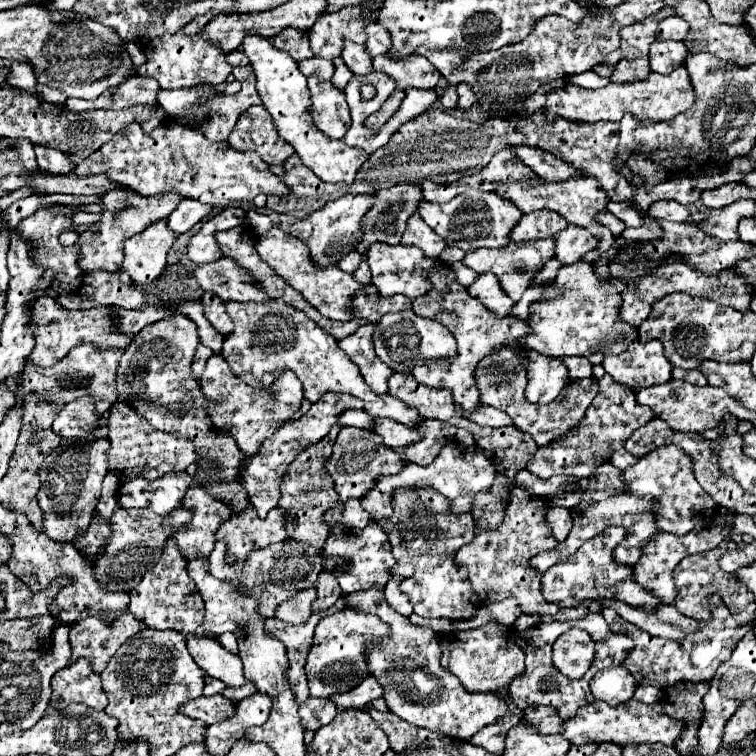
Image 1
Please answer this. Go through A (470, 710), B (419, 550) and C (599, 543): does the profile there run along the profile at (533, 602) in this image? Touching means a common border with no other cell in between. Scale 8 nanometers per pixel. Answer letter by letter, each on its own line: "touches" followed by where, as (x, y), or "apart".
A: apart
B: touches (467, 568)
C: touches (541, 587)

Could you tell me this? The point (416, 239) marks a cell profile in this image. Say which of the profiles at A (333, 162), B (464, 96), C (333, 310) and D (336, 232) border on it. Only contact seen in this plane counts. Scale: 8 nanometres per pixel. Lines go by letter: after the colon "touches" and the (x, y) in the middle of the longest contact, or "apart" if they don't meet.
A: apart
B: apart
C: apart
D: apart

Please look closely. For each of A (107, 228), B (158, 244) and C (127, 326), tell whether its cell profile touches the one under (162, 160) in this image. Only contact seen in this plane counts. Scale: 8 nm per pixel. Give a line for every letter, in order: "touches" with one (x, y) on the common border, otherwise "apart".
A: touches (158, 194)
B: apart
C: apart

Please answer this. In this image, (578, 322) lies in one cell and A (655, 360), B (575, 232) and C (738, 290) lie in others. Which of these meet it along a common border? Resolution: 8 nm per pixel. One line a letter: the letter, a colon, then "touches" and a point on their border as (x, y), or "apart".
A: touches (618, 353)
B: touches (572, 263)
C: touches (620, 311)

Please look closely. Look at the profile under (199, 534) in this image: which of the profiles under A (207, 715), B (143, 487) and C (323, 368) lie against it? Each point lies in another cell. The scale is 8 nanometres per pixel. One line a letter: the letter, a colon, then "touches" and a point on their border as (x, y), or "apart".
A: apart
B: touches (185, 492)
C: apart

